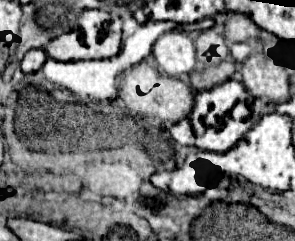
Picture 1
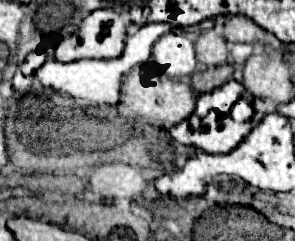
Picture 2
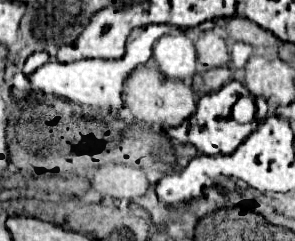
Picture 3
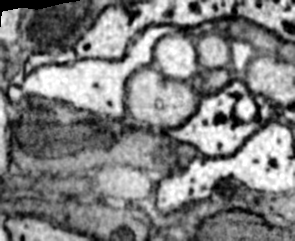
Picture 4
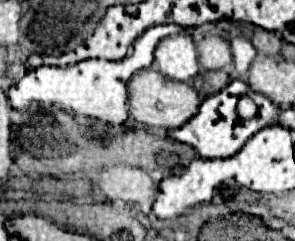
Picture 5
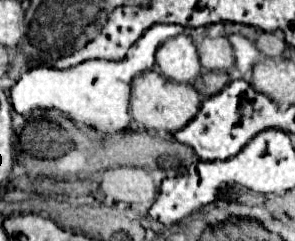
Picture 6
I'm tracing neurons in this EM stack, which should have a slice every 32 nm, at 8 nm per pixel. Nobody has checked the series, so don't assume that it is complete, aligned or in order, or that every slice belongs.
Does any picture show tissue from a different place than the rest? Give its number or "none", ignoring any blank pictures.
none

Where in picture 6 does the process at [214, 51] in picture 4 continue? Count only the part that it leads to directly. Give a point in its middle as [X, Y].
[216, 54]

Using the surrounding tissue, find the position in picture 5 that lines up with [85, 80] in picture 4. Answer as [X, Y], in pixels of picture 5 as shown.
[85, 80]

